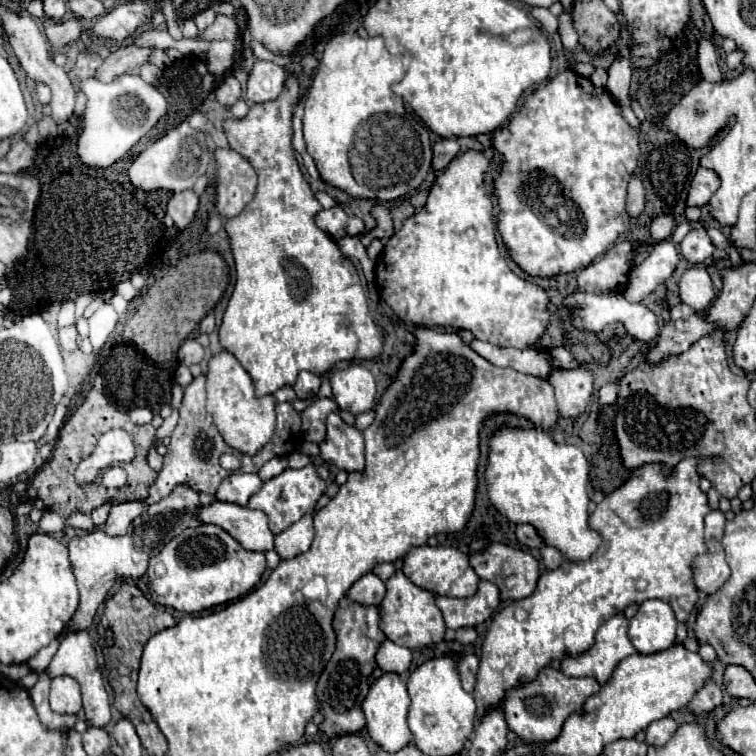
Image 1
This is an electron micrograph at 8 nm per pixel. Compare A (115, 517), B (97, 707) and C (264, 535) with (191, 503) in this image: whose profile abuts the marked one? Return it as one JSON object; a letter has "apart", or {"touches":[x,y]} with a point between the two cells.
{"A":{"touches":[127,528]},"B":{"touches":[78,627]},"C":{"touches":[196,515]}}

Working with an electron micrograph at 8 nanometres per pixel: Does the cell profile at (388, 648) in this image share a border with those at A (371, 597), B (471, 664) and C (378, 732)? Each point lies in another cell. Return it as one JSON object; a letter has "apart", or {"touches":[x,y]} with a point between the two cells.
{"A":"apart","B":"apart","C":{"touches":[393,672]}}

